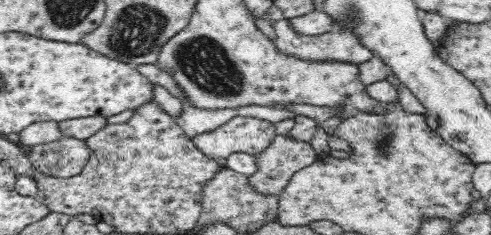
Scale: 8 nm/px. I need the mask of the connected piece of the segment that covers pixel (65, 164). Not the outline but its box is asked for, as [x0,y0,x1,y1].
[26,136,91,179]

